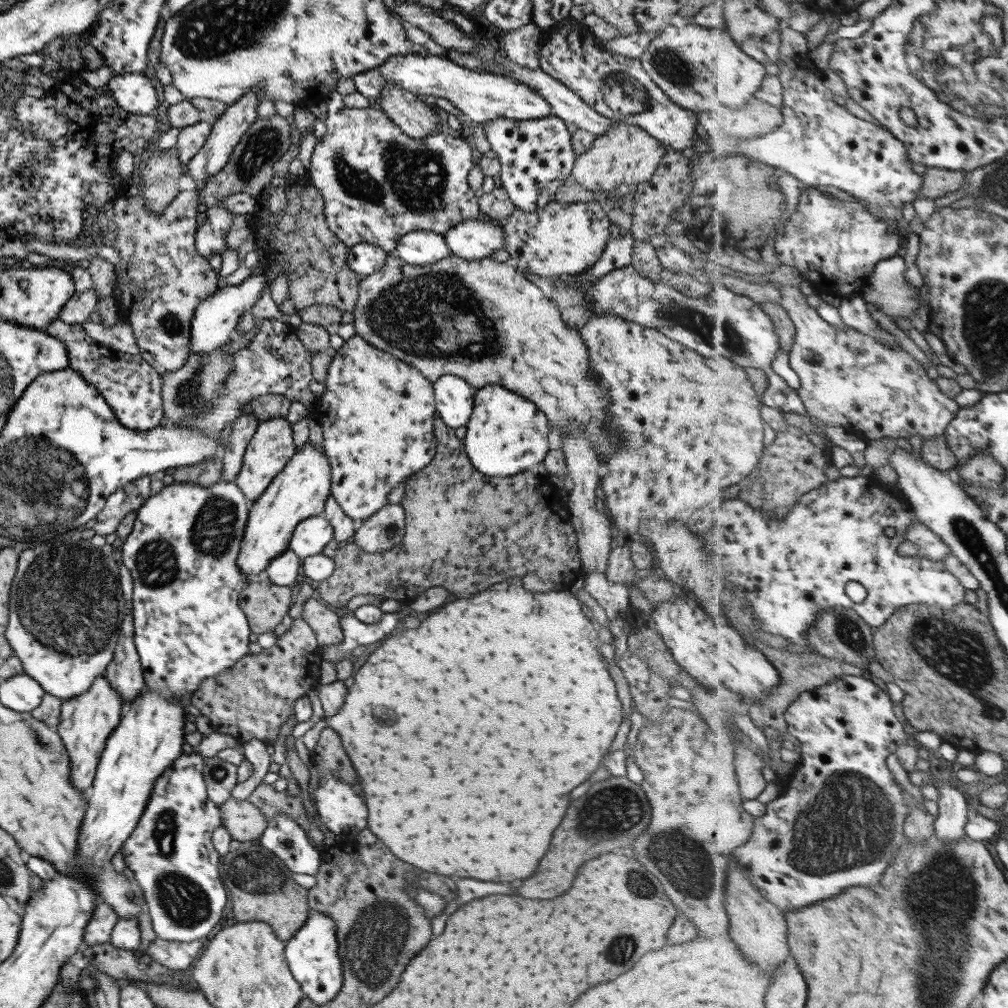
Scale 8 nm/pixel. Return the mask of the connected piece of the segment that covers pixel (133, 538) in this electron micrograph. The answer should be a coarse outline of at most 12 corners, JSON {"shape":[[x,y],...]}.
{"shape":[[235,482],[174,483],[122,546],[152,693],[249,653]]}

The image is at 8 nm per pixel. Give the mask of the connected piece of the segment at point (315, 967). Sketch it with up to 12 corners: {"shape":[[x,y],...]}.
{"shape":[[309,911],[286,942],[304,996],[319,1006],[343,985],[335,922]]}

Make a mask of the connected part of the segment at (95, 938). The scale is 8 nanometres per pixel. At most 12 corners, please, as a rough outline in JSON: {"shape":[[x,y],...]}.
{"shape":[[100,901],[86,925],[87,945],[108,943],[119,916]]}

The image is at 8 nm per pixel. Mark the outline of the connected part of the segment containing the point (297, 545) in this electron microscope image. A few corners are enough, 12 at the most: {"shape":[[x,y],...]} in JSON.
{"shape":[[324,514],[301,520],[288,549],[301,559],[333,538]]}

